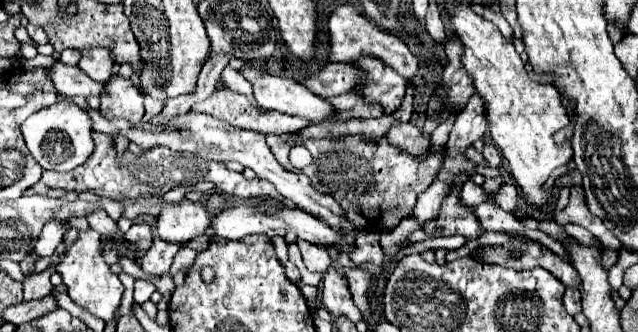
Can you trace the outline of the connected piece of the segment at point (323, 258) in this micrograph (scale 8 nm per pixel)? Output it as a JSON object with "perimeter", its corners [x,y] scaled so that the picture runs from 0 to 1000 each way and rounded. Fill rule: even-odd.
{"perimeter":[[[466,723],[466,741],[472,747],[481,813],[506,819],[516,807],[516,765],[509,747],[494,747],[494,735],[481,735],[478,723]]]}

